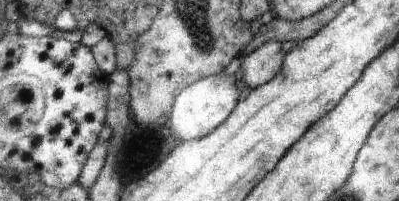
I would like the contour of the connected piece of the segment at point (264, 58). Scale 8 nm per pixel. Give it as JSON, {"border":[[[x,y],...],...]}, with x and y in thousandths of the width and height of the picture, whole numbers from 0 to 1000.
{"border":[[[679,204],[617,279],[607,318],[612,433],[632,453],[677,413],[707,363],[719,274],[704,204]]]}

